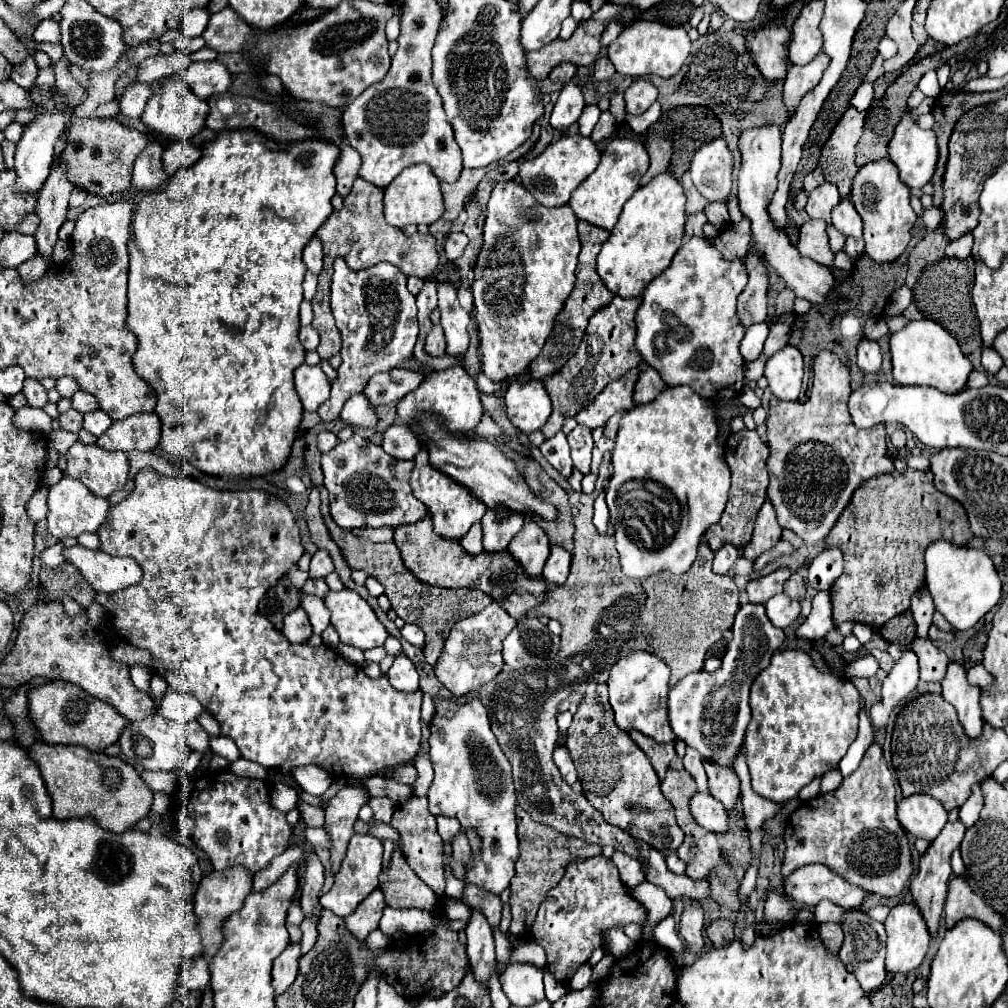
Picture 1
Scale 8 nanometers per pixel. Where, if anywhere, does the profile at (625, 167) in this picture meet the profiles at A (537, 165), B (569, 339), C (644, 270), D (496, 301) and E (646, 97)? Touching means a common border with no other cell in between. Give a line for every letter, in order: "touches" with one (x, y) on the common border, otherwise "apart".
A: touches (586, 178)
B: touches (593, 225)
C: touches (622, 207)
D: touches (573, 210)
E: apart

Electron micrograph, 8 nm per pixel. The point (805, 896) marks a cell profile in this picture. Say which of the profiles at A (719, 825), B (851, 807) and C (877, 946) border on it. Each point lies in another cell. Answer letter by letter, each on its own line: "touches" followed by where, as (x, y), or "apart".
A: apart
B: touches (832, 871)
C: touches (836, 903)

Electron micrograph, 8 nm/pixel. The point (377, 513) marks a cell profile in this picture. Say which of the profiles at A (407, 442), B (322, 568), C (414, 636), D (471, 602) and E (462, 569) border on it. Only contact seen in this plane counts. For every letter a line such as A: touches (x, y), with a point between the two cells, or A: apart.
A: touches (393, 457)
B: apart
C: apart
D: touches (330, 512)
E: touches (412, 523)

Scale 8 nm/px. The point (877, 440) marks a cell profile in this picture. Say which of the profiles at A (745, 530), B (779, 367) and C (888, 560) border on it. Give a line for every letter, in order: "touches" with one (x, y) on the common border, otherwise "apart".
A: touches (766, 468)
B: touches (783, 399)
C: touches (852, 498)

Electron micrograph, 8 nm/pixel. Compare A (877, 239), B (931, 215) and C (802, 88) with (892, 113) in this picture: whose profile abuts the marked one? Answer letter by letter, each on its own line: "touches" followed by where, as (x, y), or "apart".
A: touches (872, 161)
B: apart
C: apart

